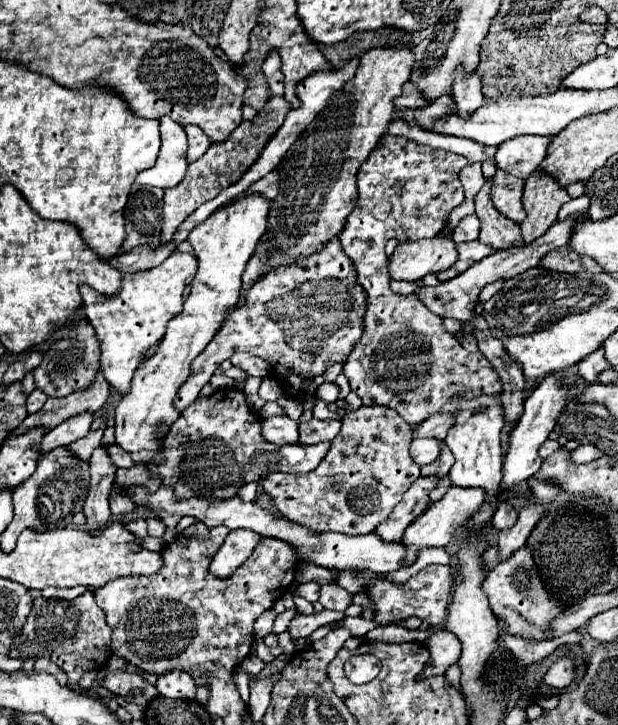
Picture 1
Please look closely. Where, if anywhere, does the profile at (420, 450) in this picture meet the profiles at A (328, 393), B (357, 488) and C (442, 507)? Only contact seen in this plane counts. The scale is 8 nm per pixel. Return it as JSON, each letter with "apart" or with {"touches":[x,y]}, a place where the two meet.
{"A":"apart","B":{"touches":[411,454]},"C":"apart"}

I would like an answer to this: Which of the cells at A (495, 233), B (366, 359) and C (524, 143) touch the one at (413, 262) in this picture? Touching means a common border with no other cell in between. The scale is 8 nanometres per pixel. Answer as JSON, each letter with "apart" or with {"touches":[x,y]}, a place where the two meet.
{"A":"apart","B":{"touches":[421,238]},"C":"apart"}

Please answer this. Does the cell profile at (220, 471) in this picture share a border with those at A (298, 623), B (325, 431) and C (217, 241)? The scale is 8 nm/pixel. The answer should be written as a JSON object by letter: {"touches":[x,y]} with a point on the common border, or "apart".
{"A":"apart","B":{"touches":[314,444]},"C":{"touches":[163,439]}}

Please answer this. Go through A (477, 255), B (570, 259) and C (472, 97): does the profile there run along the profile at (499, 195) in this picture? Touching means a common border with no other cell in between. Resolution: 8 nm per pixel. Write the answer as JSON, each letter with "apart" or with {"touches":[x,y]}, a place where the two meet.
{"A":"apart","B":"apart","C":"apart"}

